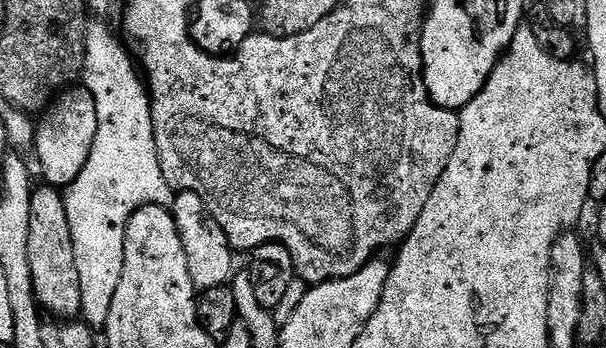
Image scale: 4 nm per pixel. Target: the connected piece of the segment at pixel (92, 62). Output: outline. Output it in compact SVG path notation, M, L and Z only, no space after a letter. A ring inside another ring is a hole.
M90 23L86 34L86 54L83 65L82 83L89 92L93 93L94 102L97 104L97 140L93 140L93 148L89 152L89 160L85 160L85 168L81 168L81 176L73 180L66 187L63 199L65 200L65 212L69 212L69 232L73 232L73 256L77 256L77 276L81 276L81 311L82 321L92 328L106 327L109 320L109 308L113 308L113 296L117 292L117 284L121 284L121 268L125 264L125 228L129 220L142 206L174 206L176 191L171 189L161 172L161 164L157 160L157 144L153 136L153 116L151 115L151 100L149 91L141 77L140 71L131 63L131 58L117 40L116 36L103 24Z

